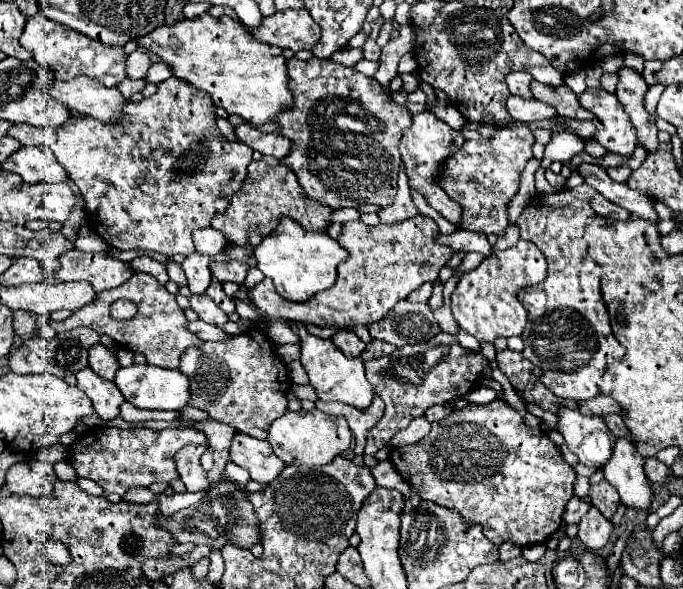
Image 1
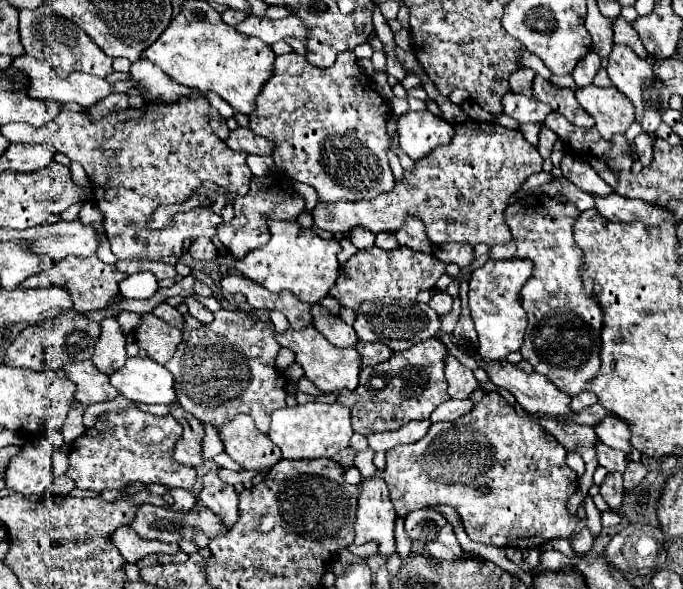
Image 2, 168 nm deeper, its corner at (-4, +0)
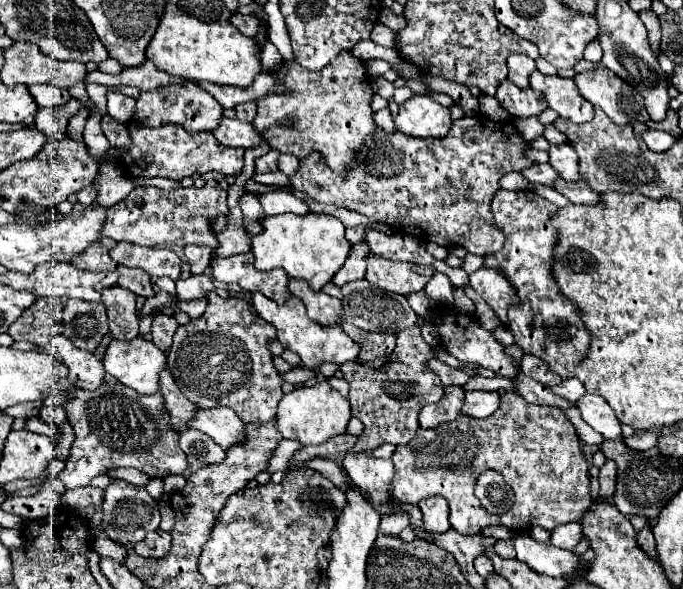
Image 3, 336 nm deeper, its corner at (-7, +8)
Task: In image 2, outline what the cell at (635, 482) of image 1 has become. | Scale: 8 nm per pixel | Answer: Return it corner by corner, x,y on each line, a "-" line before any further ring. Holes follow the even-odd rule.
608,414
598,426
594,426
594,432
600,442
604,442
610,448
618,448
630,454
630,430
626,422
620,422
620,418

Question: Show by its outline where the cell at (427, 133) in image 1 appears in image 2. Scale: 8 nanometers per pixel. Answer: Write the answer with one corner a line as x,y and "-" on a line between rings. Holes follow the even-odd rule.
410,110
398,118
400,148
412,160
420,160
436,146
452,142
452,136
454,136
454,126
444,118
432,114
430,110
420,110
420,112

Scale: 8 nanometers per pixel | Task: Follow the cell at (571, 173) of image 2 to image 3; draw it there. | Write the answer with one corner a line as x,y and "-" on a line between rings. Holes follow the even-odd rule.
561,144
561,146
551,146
549,148
549,164
555,166
555,170
561,174
565,180
583,180
579,174
579,156
575,156
573,146

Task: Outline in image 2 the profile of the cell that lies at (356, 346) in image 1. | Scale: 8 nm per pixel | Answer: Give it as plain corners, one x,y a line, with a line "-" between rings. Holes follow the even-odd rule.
312,304
312,326
334,346
346,348
346,346
356,346
358,338
356,332
350,324
346,324
342,318
332,316
324,306

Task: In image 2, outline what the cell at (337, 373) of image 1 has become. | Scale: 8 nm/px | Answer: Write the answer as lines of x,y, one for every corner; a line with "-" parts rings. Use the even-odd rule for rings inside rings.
272,310
270,312
270,322
274,324
274,332
276,332
276,342
282,348
290,348
294,352
294,360
296,364
302,366
304,376
308,380
312,380
322,392
330,394
334,390
354,390
358,386
358,374
360,374
360,354
356,354
356,348
336,348
332,346
320,332
316,332
314,326
306,326
302,330
294,330
288,320
284,318
284,314

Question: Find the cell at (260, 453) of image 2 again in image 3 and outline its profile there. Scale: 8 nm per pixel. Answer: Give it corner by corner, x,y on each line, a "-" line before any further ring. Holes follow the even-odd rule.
217,406
211,410
197,410
195,418
189,422
189,428
195,428
207,436
211,436
223,450
237,446
247,440
247,432
239,416
225,406

